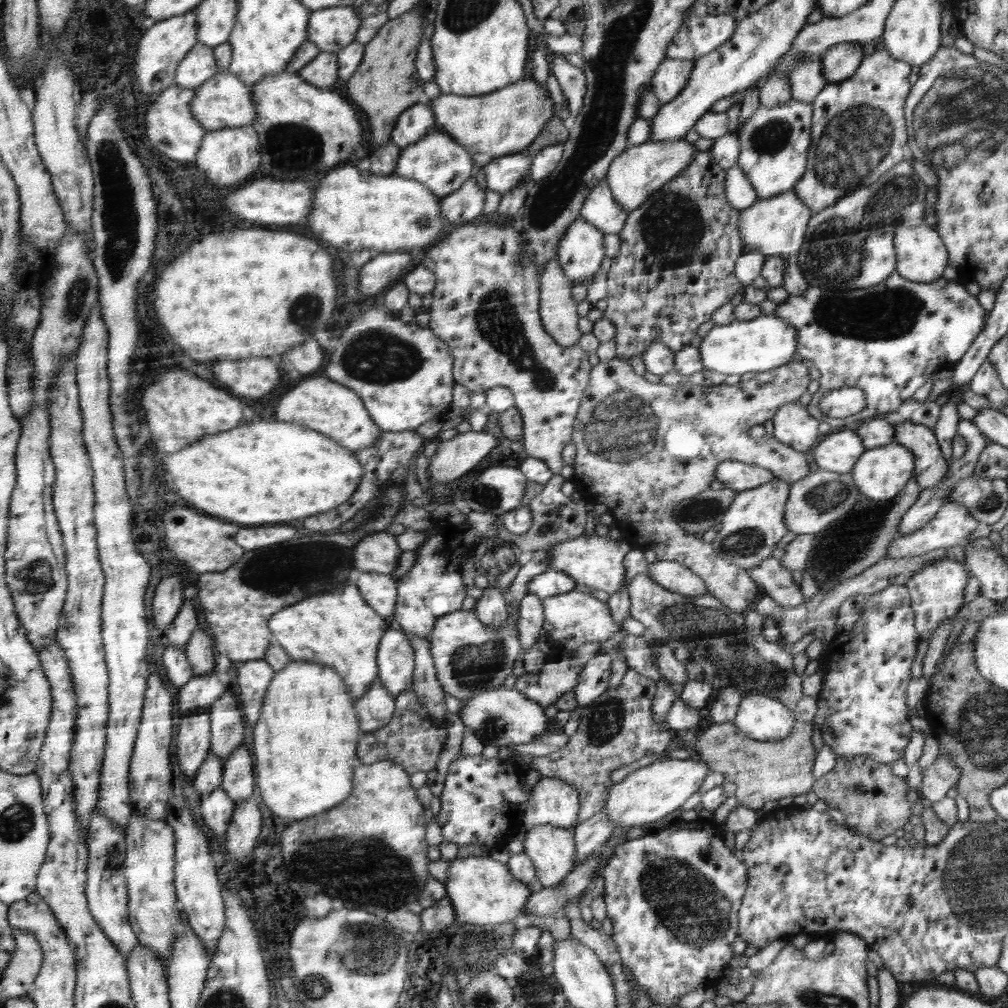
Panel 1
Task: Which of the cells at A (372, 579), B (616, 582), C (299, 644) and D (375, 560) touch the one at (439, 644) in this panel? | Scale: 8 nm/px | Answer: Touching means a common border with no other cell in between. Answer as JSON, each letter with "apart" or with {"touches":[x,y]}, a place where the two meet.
{"A":"apart","B":{"touches":[548,557]},"C":"apart","D":"apart"}

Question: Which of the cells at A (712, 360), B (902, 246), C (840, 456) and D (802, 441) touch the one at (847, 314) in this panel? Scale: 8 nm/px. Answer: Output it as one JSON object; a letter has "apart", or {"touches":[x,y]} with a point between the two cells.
{"A":{"touches":[793,326]},"B":{"touches":[905,278]},"C":{"touches":[843,429]},"D":{"touches":[812,415]}}

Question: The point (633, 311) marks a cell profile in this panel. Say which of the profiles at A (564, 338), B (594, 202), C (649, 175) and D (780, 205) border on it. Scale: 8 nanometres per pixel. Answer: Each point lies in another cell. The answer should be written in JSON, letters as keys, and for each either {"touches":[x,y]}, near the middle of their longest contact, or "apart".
{"A":"apart","B":{"touches":[623,224]},"C":{"touches":[666,183]},"D":{"touches":[741,231]}}

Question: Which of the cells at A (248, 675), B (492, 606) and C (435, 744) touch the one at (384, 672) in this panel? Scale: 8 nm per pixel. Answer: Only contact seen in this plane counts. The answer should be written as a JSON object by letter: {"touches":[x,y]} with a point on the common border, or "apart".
{"A":"apart","B":"apart","C":{"touches":[403,692]}}

